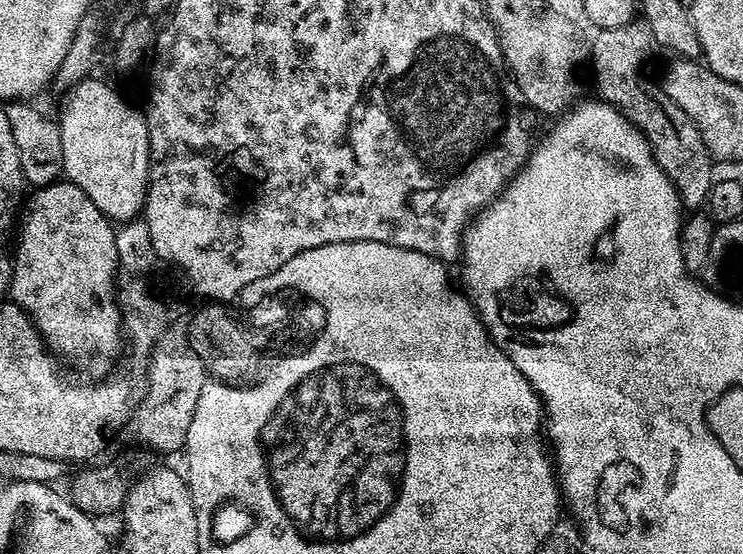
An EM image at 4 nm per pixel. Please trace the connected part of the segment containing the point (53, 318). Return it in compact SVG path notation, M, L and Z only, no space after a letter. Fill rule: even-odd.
M61 178L54 184L46 185L45 188L37 188L27 197L26 207L23 209L22 219L18 224L18 235L14 240L10 300L11 303L17 304L32 319L32 324L40 331L44 345L53 356L59 358L61 361L112 360L119 354L120 347L125 347L126 340L122 335L122 321L120 319L120 305L118 303L118 279L116 280L116 268L118 269L118 265L120 264L121 245L119 243L116 244L116 232L112 228L115 228L113 221L109 220L107 216L104 216L102 210L98 210L98 206L94 206L94 202L90 202L90 198L86 198L84 191L78 186L74 186L72 181L67 178Z

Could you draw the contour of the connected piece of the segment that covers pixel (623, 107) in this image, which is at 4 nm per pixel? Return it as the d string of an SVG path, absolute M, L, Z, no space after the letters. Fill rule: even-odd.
M637 18L626 26L601 28L595 35L590 40L590 76L596 79L599 99L616 107L647 138L652 156L672 180L681 205L688 210L703 209L714 183L714 161L702 142L700 127L663 86L648 77L648 59L654 49L650 26Z

